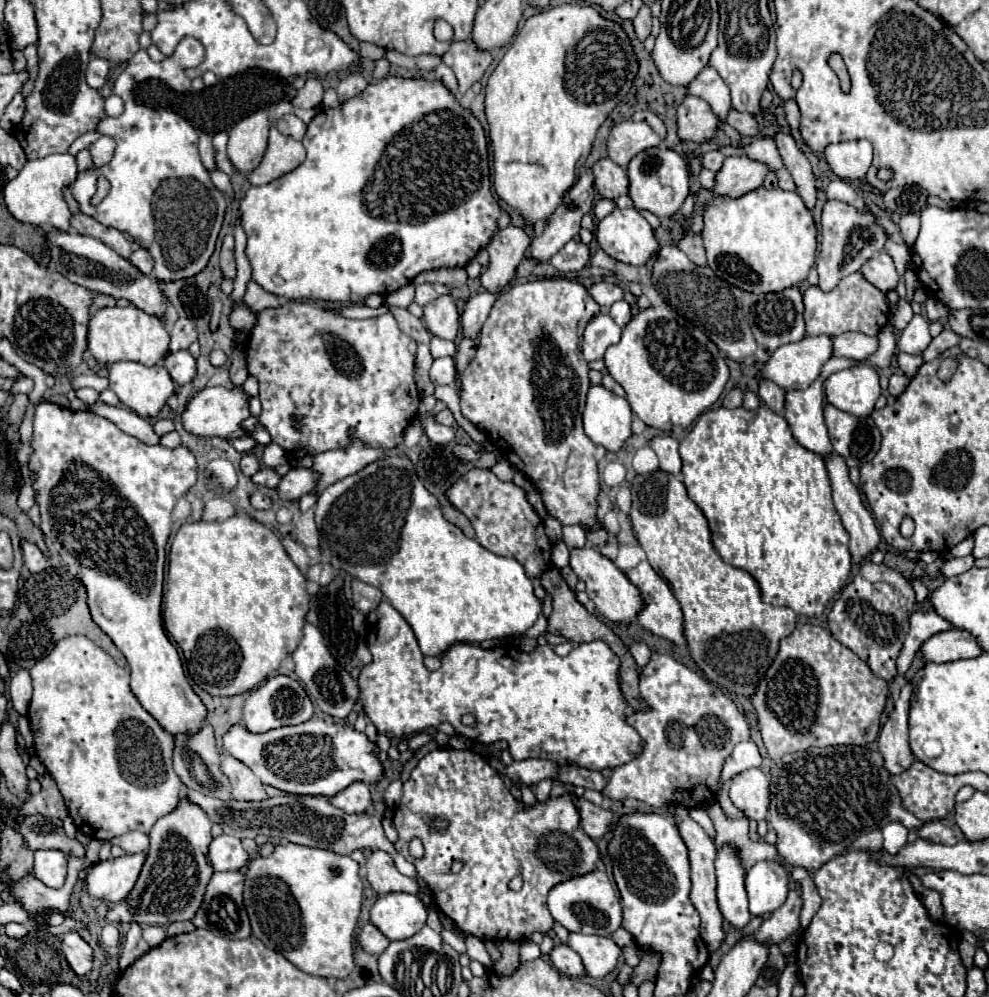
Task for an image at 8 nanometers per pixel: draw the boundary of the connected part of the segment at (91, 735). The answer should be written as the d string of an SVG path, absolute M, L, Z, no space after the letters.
M71 635L59 641L29 673L33 681L33 699L27 717L33 731L35 755L55 779L73 823L87 837L95 839L113 839L133 829L149 833L159 817L177 807L183 783L171 767L173 735L167 733L133 695L128 665L117 665L113 657L91 639Z

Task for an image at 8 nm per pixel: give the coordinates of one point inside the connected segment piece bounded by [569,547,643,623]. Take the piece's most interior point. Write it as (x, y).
(616, 598)

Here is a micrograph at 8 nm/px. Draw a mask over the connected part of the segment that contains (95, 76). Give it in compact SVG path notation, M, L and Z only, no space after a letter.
M91 59L89 65L87 65L87 71L85 71L85 81L87 85L91 85L93 89L99 89L105 79L107 79L107 73L109 73L109 63L105 59Z

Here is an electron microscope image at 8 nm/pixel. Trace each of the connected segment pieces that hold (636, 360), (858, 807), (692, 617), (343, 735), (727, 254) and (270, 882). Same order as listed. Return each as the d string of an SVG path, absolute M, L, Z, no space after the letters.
M667 305L639 311L625 325L621 341L605 353L605 367L623 385L633 413L661 431L689 427L723 393L729 367L713 341Z
M815 747L783 755L781 761L771 767L769 799L769 825L777 833L775 847L779 855L789 865L799 865L811 873L819 871L829 859L845 851L863 831L871 831L873 825L875 829L883 829L889 823L889 809L891 821L899 819L907 829L919 829L923 825L923 821L903 809L899 791L895 789L891 775L883 767L883 757L873 747Z
M661 469L649 475L635 475L635 479L631 481L631 497L633 503L629 517L633 523L633 531L647 555L647 561L655 571L659 571L665 577L665 581L671 585L671 591L681 605L683 633L695 665L703 671L703 675L711 683L727 689L733 695L751 697L759 681L765 677L765 671L773 663L779 651L781 637L787 637L795 629L797 623L795 613L789 607L773 607L763 603L757 581L747 571L727 565L719 557L719 553L713 549L711 543L707 519L703 511L687 497L681 479Z
M311 719L303 725L271 729L267 733L251 733L237 723L225 733L223 749L243 761L265 785L295 795L333 797L353 781L377 783L383 777L383 765L373 753L375 743L365 733L355 731L351 725L327 723L323 719Z
M759 187L739 199L729 197L715 197L705 209L705 227L701 237L707 249L707 265L715 271L717 277L725 279L727 283L751 291L751 293L777 293L787 287L799 287L811 267L815 265L817 255L817 229L813 221L811 209L805 207L803 199L797 193L783 191L783 189L765 189Z
M279 843L269 857L255 857L247 865L243 903L251 919L253 935L309 975L343 979L353 971L355 963L351 941L359 919L361 899L363 883L359 879L359 865L351 857L337 855L327 849Z

